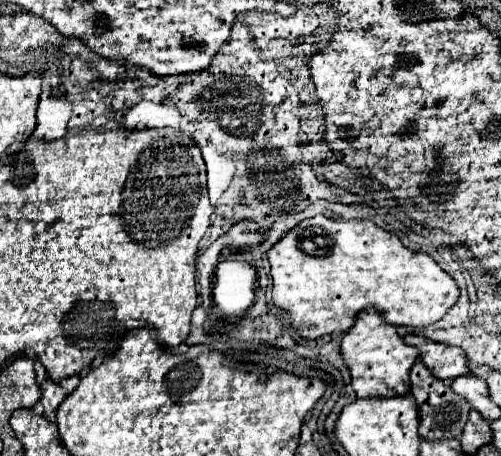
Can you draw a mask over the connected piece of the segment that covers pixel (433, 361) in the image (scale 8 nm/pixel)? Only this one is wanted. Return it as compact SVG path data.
M426 341L424 345L420 345L420 359L428 369L432 369L436 377L444 381L460 375L470 375L470 369L466 365L466 353L460 347Z

